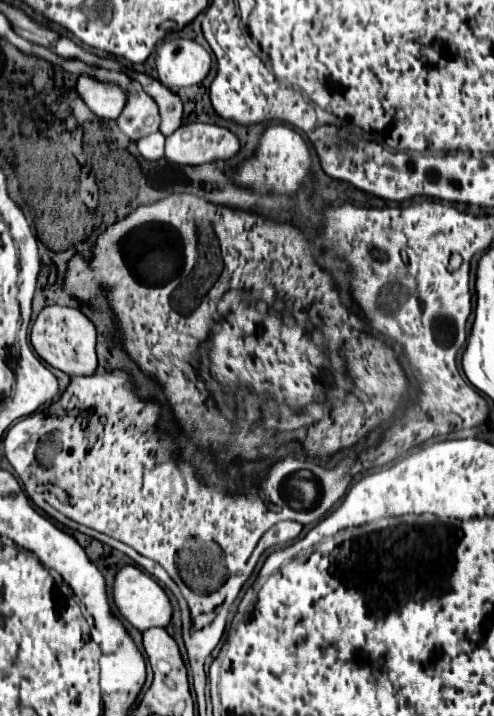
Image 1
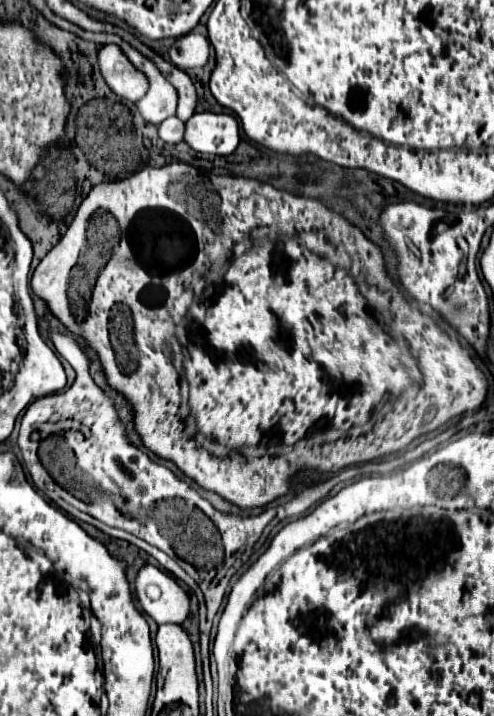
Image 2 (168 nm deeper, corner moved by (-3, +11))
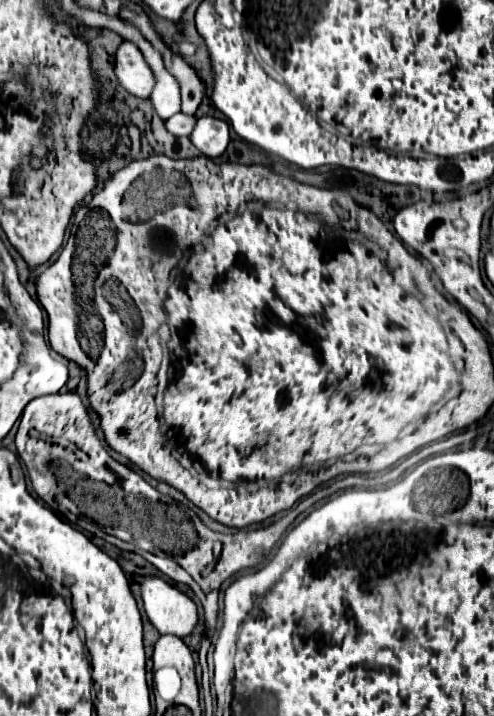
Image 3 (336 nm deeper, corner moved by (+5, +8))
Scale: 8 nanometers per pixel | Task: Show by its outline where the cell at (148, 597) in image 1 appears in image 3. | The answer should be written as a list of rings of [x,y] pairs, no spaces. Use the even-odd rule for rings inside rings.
[[[150,576],[142,582],[140,592],[146,616],[160,634],[184,638],[194,630],[198,620],[196,604],[178,588],[170,586],[162,578]]]

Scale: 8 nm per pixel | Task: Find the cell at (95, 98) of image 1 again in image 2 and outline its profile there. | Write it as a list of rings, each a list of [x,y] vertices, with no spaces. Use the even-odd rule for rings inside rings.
[[[104,45],[98,53],[98,65],[108,87],[128,99],[140,101],[148,91],[148,77],[138,71],[118,45]]]

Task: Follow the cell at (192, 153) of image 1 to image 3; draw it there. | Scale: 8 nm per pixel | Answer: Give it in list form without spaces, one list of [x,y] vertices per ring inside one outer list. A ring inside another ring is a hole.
[[[198,118],[194,132],[190,134],[190,142],[200,150],[200,154],[208,158],[218,158],[224,154],[230,142],[230,128],[220,118]]]

